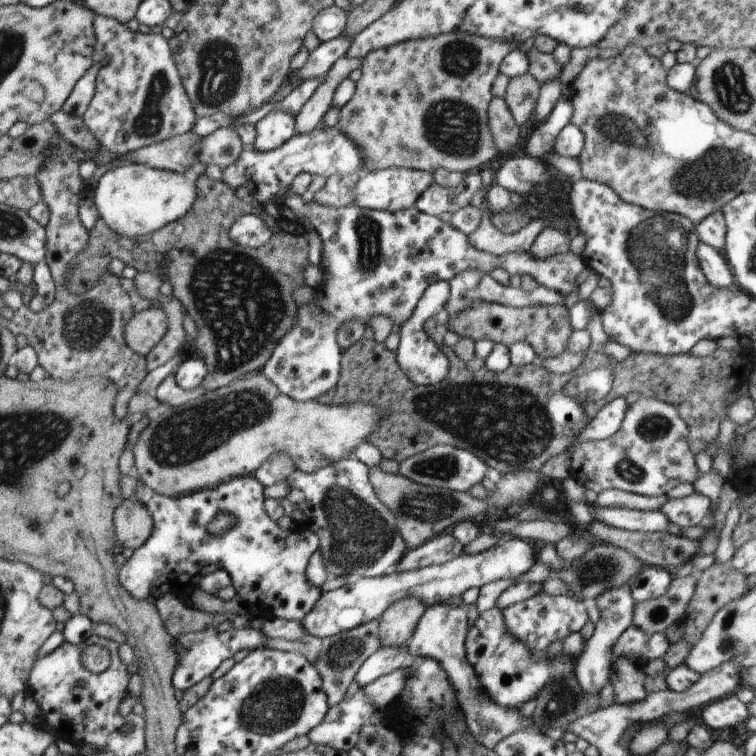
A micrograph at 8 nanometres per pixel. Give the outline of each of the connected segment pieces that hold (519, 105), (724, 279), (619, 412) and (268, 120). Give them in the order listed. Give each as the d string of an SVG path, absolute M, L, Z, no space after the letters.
M529 72L509 79L503 96L516 124L524 126L533 116L539 97L541 84Z
M704 242L697 244L697 259L708 280L716 288L726 288L733 282L732 270L724 254Z
M624 397L607 400L607 403L596 413L594 418L584 426L576 436L574 444L582 442L601 441L614 436L626 416L629 405Z
M288 110L271 111L255 124L254 130L256 140L253 148L260 152L279 149L296 132L295 115Z

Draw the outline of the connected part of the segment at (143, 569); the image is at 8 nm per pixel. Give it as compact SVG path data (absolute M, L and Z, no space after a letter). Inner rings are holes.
M253 475L232 478L214 488L205 488L191 493L168 497L154 493L145 504L152 518L153 528L150 538L138 549L133 550L119 570L120 582L136 600L155 601L168 593L174 593L185 599L192 590L199 587L200 580L206 574L224 570L236 590L236 598L244 603L254 614L264 620L281 618L301 621L324 594L322 588L311 585L306 578L306 568L310 556L319 548L319 538L314 529L305 534L293 528L284 530L274 522L264 510L264 488ZM220 512L228 512L236 518L236 524L224 534L210 534L208 524Z

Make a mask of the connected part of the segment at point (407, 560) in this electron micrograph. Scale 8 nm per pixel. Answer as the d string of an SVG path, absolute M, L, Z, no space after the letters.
M450 531L444 532L418 548L409 549L402 560L396 564L394 570L402 574L408 570L446 564L464 554L464 545L458 542Z

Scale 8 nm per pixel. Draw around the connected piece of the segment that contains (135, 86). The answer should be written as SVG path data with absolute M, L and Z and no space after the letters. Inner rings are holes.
M96 15L94 38L96 88L82 117L102 148L121 156L194 128L198 117L164 36L132 32L114 18Z

